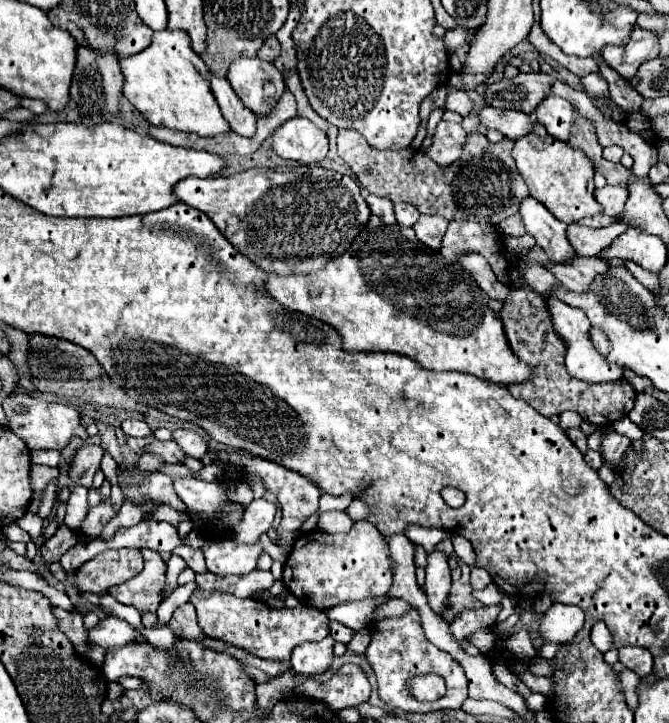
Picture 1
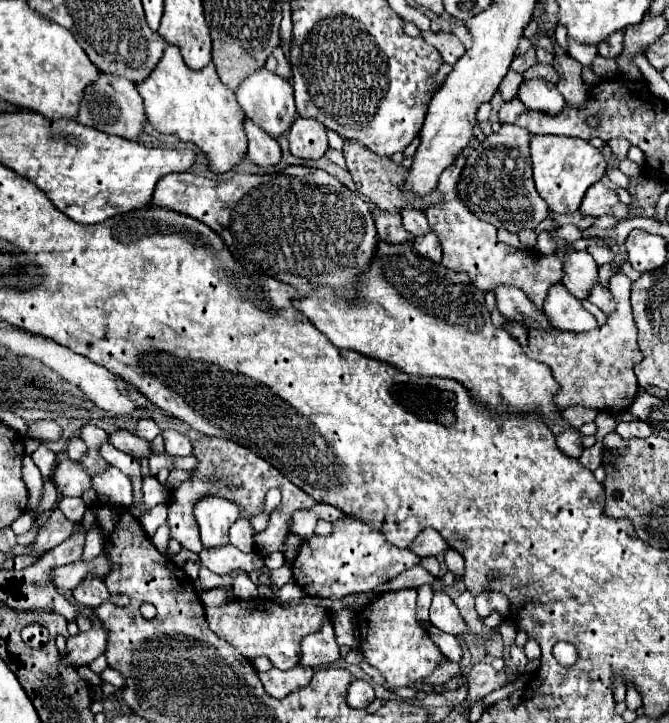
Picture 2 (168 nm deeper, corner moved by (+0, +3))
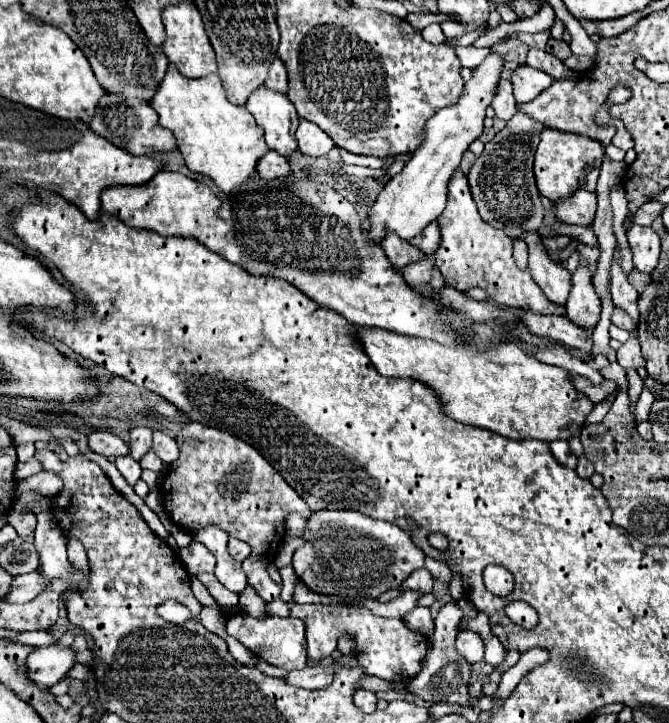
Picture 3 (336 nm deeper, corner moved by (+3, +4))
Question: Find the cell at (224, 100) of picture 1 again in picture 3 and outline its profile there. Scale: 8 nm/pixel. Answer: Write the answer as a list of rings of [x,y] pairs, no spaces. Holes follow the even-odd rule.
[[[269,149],[259,161],[257,161],[257,173],[263,179],[273,179],[273,177],[285,177],[289,173],[289,163],[285,157],[281,157],[277,151]]]

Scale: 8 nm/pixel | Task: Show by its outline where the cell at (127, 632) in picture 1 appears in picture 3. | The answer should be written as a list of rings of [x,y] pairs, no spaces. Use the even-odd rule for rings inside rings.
[[[51,645],[51,647],[39,647],[29,655],[27,671],[29,671],[29,677],[37,685],[51,687],[61,677],[65,677],[67,671],[75,663],[77,661],[75,661],[75,649],[73,647]]]

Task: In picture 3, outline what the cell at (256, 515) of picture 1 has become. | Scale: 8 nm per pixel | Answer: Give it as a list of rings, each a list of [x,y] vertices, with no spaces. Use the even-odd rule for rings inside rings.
[[[231,537],[231,539],[229,539],[229,553],[231,553],[237,561],[243,561],[243,559],[251,553],[251,549],[249,549],[247,543],[243,543],[243,541]]]

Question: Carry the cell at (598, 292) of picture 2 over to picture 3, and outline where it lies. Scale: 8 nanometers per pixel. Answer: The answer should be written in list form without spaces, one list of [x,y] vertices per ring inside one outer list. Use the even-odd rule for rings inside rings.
[[[615,309],[615,311],[613,311],[611,323],[617,325],[617,327],[621,327],[621,329],[625,329],[625,331],[631,331],[633,325],[635,325],[635,323],[629,319],[629,315],[627,315],[625,311],[621,311],[621,309]]]

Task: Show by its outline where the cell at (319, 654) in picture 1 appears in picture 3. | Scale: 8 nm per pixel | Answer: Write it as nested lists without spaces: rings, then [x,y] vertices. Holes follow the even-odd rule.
[[[293,605],[291,615],[303,619],[307,635],[307,657],[321,661],[335,651],[337,639],[347,633],[355,639],[355,655],[359,665],[365,667],[367,675],[381,677],[385,681],[411,679],[421,671],[421,663],[429,651],[425,635],[411,631],[403,619],[387,619],[373,615],[367,607],[345,607],[345,605]]]

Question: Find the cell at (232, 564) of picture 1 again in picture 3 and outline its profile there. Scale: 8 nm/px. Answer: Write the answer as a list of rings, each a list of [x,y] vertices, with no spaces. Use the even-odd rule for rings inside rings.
[[[193,541],[189,547],[181,549],[179,557],[191,575],[197,575],[199,571],[213,571],[215,569],[213,555],[209,553],[209,549],[205,545],[201,545],[197,541]]]

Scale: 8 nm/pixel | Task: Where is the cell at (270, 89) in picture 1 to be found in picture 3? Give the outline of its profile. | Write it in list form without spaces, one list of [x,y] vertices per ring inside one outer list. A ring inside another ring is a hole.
[[[261,85],[251,93],[245,109],[255,117],[257,125],[265,129],[265,141],[271,149],[283,157],[297,151],[295,129],[299,115],[287,95]]]

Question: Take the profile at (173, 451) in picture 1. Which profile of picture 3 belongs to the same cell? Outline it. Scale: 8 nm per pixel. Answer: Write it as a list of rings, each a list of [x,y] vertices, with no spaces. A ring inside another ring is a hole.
[[[103,430],[94,431],[89,435],[89,449],[105,457],[129,455],[129,447],[127,443],[123,443],[121,437]]]

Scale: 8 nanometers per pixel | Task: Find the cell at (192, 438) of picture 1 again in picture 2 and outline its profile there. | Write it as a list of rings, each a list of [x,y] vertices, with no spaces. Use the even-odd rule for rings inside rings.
[[[164,430],[162,436],[164,436],[166,452],[170,456],[190,456],[192,454],[192,442],[184,434],[180,434],[176,430]]]

